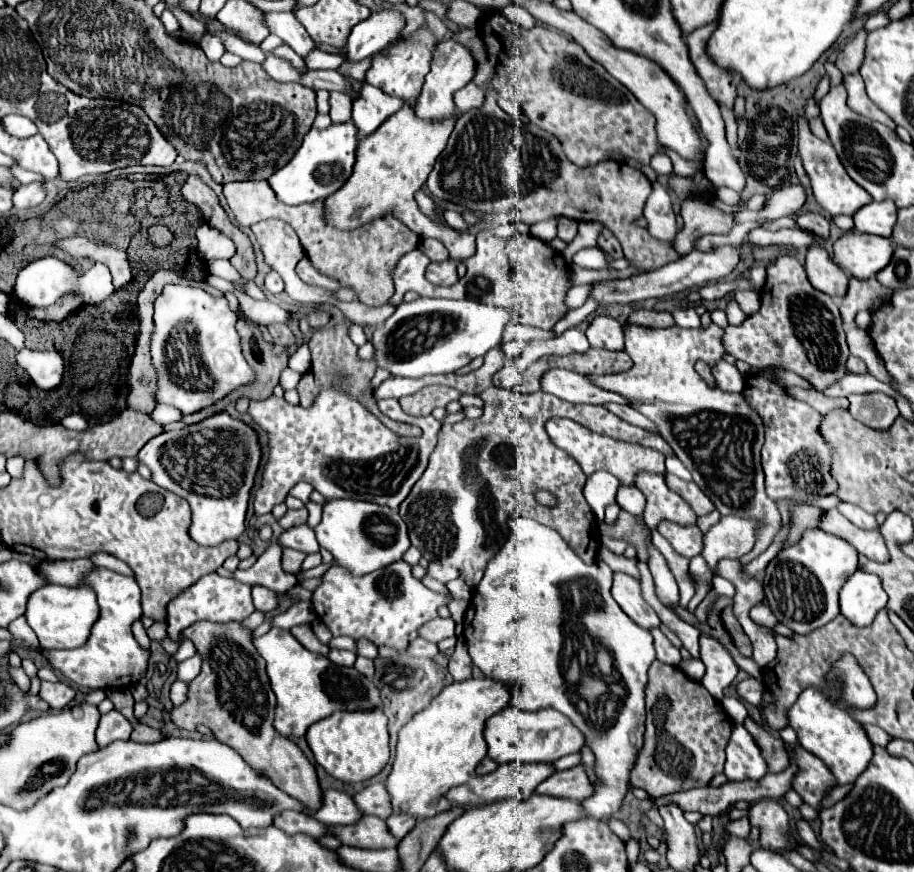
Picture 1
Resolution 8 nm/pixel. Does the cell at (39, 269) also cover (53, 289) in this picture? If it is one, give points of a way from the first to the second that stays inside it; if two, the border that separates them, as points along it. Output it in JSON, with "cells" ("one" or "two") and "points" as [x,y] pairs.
{"cells":"one","points":[[47,281]]}

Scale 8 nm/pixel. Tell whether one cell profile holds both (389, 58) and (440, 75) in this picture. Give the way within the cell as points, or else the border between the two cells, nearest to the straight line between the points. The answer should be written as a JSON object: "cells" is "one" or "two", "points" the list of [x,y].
{"cells":"two","points":[[415,106],[424,86],[426,75],[431,71],[432,59],[441,40]]}

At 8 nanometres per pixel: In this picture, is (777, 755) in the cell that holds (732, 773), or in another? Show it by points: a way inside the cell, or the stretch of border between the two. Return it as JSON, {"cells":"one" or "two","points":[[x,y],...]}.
{"cells":"two","points":[[743,725],[752,734],[752,737],[754,737],[756,743],[760,746],[762,755],[764,756],[764,759],[766,759],[767,761],[769,772]]}

